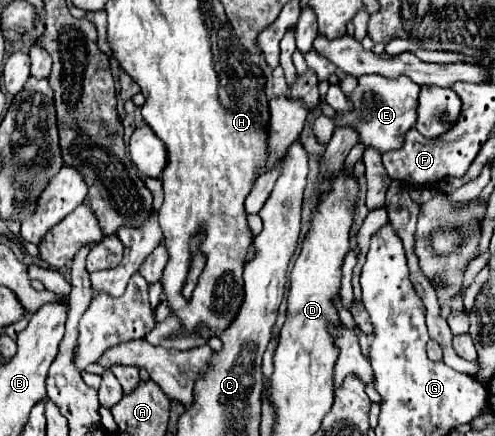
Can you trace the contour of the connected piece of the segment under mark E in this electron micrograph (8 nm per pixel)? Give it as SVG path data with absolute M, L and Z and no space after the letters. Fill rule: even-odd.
M361 76L359 86L349 96L355 104L355 110L343 118L335 118L335 126L351 124L359 130L359 142L365 146L377 148L381 154L393 148L399 148L405 140L405 132L415 124L419 86L409 80L409 76L385 78L385 76Z

